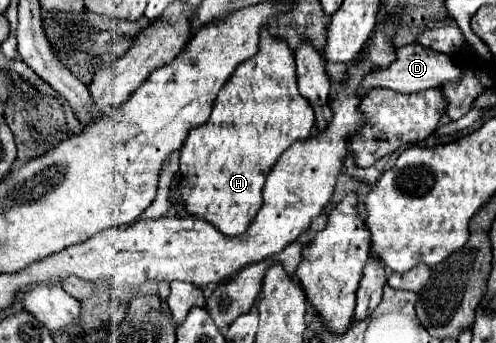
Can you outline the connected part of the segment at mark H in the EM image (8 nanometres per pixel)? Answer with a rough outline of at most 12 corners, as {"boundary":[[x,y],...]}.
{"boundary":[[292,50],[258,54],[190,130],[170,202],[244,234],[308,138]]}

